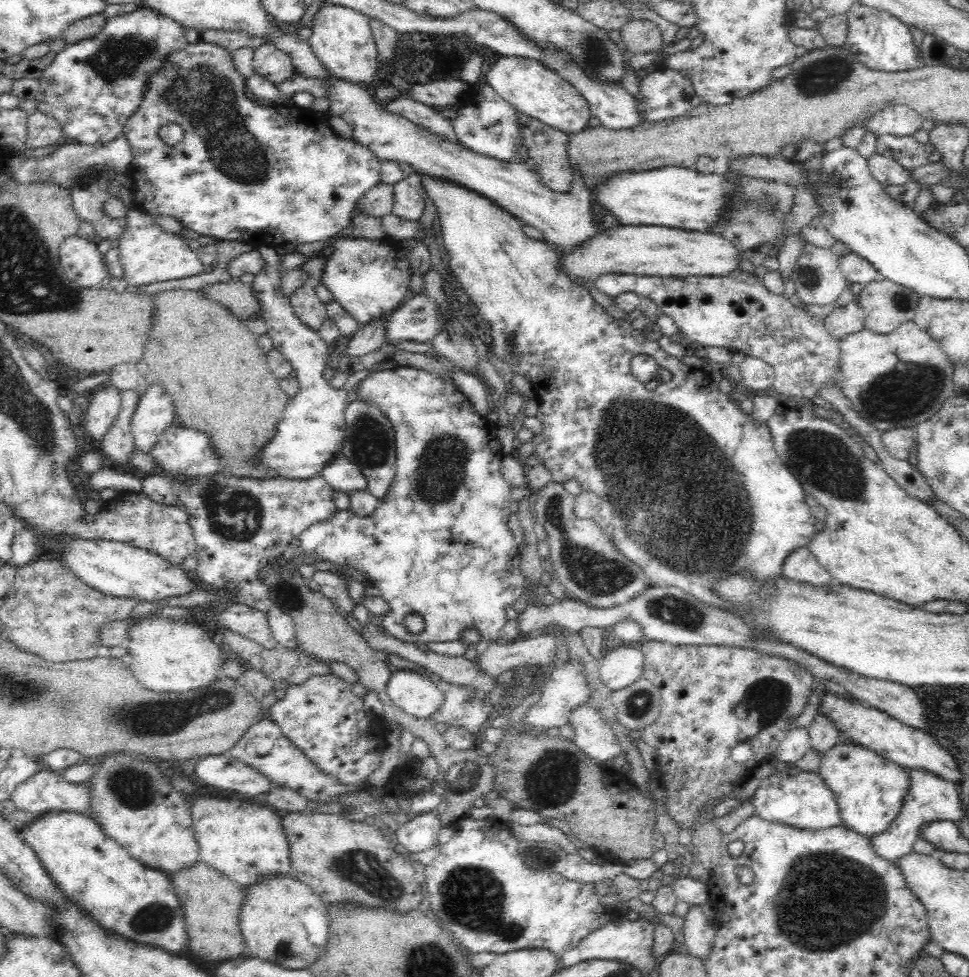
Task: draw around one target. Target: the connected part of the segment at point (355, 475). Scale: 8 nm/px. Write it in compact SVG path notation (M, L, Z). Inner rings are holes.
M341 451L335 452L325 464L321 477L334 491L349 493L354 489L366 489L365 476L354 466Z

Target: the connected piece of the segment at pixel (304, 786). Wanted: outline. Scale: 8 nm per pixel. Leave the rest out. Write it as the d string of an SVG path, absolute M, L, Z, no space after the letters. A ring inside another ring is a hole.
M263 719L260 720L254 726L248 728L244 733L244 736L240 738L238 744L229 750L232 758L241 760L244 764L250 766L254 770L257 770L260 774L263 774L268 780L274 781L276 784L287 786L295 791L298 791L305 799L316 800L319 803L326 803L331 800L335 800L335 794L345 793L348 791L360 791L364 790L365 786L342 786L337 780L334 780L331 776L322 772L319 768L316 768L303 752L300 752L280 731L280 728L272 721ZM254 738L270 738L272 740L272 749L268 754L264 756L250 755L246 751L248 748L248 742L254 740Z

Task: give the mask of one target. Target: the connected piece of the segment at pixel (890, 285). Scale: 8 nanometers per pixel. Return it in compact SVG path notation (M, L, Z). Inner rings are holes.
M884 278L864 285L858 297L865 312L865 328L878 334L894 332L898 326L912 321L919 299L910 287Z

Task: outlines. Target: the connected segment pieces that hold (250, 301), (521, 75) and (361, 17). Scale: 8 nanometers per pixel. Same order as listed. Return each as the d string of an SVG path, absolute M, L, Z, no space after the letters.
M233 278L227 283L209 284L200 289L208 299L216 301L226 307L238 318L258 315L261 317L258 301L254 298L250 283L241 283Z
M510 56L494 58L486 64L481 82L497 92L515 109L517 114L536 118L543 124L558 128L568 135L588 127L588 120L591 118L588 102L571 84L537 60Z
M322 3L312 15L309 28L312 31L308 39L311 51L328 72L354 84L370 83L376 74L378 51L366 14L353 8Z

